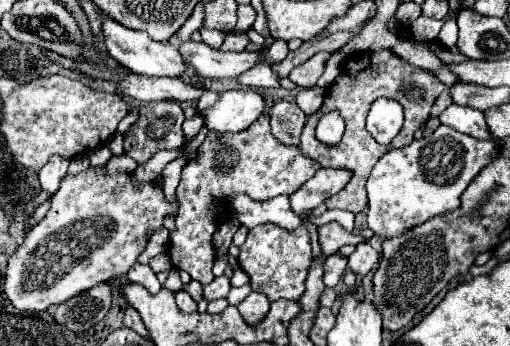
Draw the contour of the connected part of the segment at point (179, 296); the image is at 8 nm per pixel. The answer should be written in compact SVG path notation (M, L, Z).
M186 291L176 293L176 305L182 313L194 313L196 311L196 301Z

